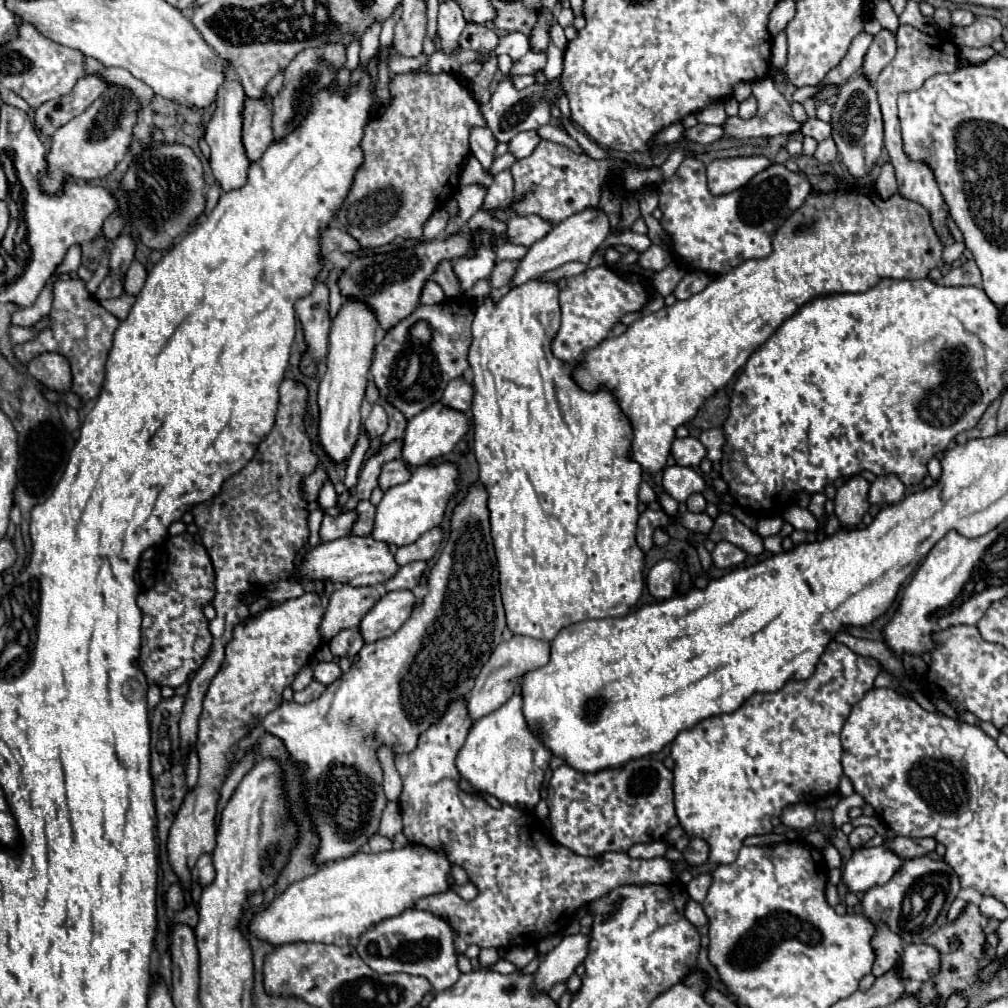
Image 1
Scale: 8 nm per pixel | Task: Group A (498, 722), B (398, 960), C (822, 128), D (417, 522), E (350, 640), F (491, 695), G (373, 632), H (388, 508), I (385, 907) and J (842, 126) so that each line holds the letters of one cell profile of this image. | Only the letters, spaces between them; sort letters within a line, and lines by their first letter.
A
B
C
D H
E
F
G
I
J

